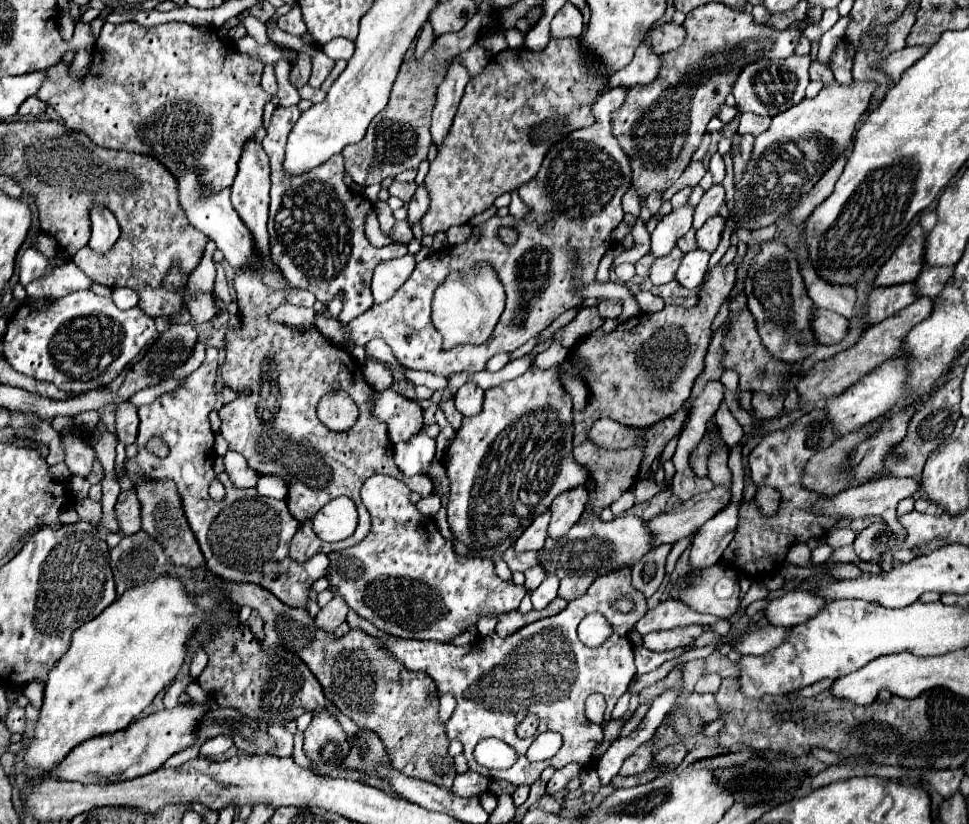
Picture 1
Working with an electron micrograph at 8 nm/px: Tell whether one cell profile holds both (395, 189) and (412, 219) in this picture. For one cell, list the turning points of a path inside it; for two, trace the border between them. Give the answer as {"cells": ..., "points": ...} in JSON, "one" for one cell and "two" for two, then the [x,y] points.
{"cells":"two","points":[[407,205],[412,200],[412,197],[416,194],[416,191],[418,190],[419,186]]}

